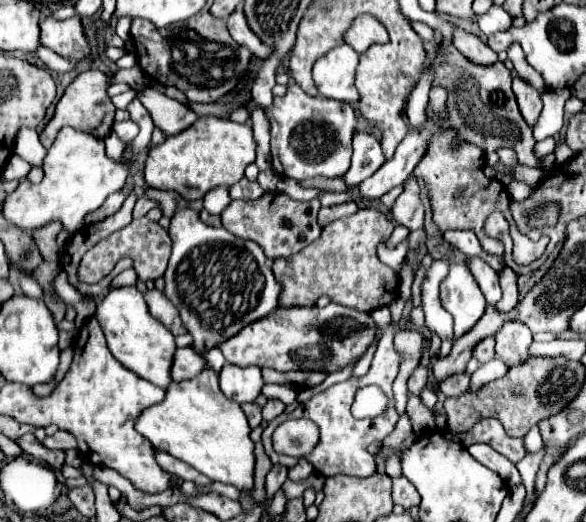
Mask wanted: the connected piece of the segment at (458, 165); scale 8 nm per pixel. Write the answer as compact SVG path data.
M445 131L439 137L433 139L429 145L425 157L419 161L417 169L413 171L415 179L423 179L425 187L429 189L431 209L433 209L433 223L439 227L439 231L447 229L473 229L479 237L481 247L487 253L501 255L503 247L501 241L491 239L485 235L485 219L487 215L495 213L497 209L509 209L509 193L505 185L497 179L489 179L483 173L485 167L485 153L473 143L463 143L453 147L457 137L457 131Z

